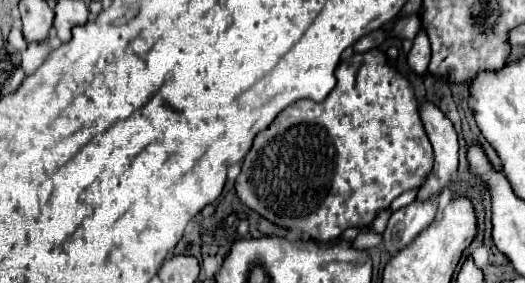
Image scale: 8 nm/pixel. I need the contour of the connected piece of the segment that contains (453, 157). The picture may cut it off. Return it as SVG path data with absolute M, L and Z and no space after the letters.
M428 100L420 104L420 118L434 148L434 166L418 190L418 200L426 200L452 182L458 170L458 136L452 122Z

